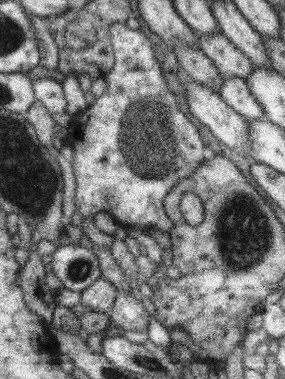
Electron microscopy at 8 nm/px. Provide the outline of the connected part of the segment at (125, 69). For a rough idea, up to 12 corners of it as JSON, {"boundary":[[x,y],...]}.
{"boundary":[[112,23],[75,115],[74,206],[168,232],[204,161],[145,35]]}

